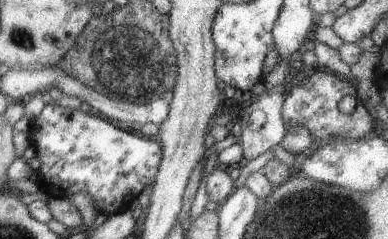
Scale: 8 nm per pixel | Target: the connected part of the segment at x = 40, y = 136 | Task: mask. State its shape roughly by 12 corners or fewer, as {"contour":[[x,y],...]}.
{"contour":[[44,104],[27,134],[46,198],[110,215],[154,181],[160,144]]}

